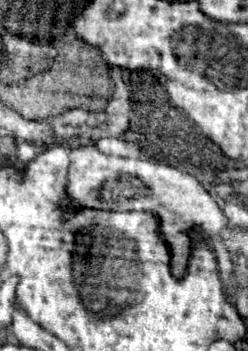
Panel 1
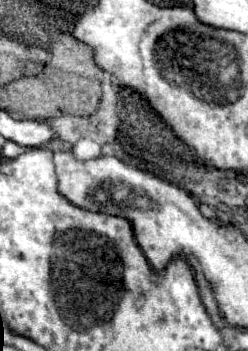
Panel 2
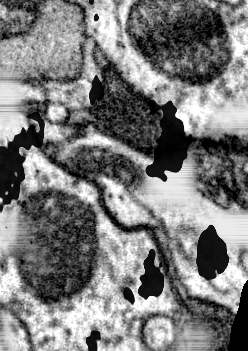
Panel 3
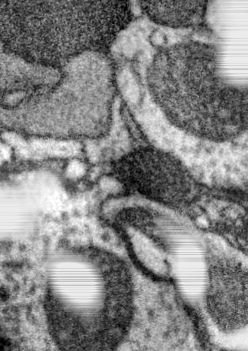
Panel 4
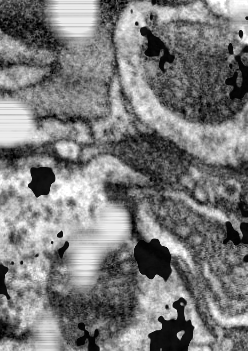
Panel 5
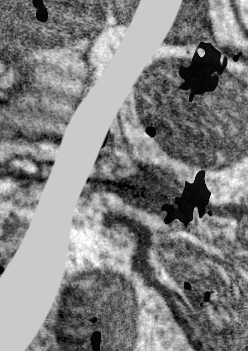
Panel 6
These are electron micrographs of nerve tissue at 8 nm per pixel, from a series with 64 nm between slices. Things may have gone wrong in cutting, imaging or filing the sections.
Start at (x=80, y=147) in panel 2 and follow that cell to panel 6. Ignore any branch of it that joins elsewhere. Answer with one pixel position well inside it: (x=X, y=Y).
(x=24, y=165)

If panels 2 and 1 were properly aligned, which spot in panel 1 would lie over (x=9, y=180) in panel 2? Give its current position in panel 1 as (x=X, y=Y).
(x=27, y=179)

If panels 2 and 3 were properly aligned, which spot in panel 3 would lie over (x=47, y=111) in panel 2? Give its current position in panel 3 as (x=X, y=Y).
(x=25, y=72)

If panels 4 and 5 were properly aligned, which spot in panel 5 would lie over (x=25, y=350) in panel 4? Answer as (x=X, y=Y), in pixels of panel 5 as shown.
(x=28, y=333)

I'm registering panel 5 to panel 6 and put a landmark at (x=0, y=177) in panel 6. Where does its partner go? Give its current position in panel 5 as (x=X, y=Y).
(x=34, y=157)

